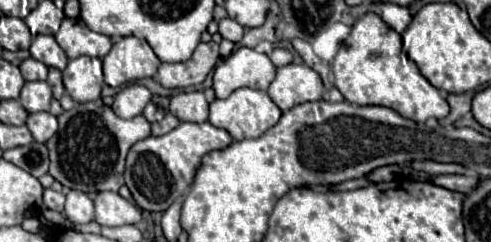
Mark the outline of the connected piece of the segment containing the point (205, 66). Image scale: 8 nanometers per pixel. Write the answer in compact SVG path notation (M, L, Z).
M208 42L208 44L200 44L192 58L180 64L160 64L158 72L156 72L156 80L164 86L164 88L188 88L188 86L196 86L202 84L204 78L210 74L210 70L216 66L220 58L218 52L218 44L216 42Z

